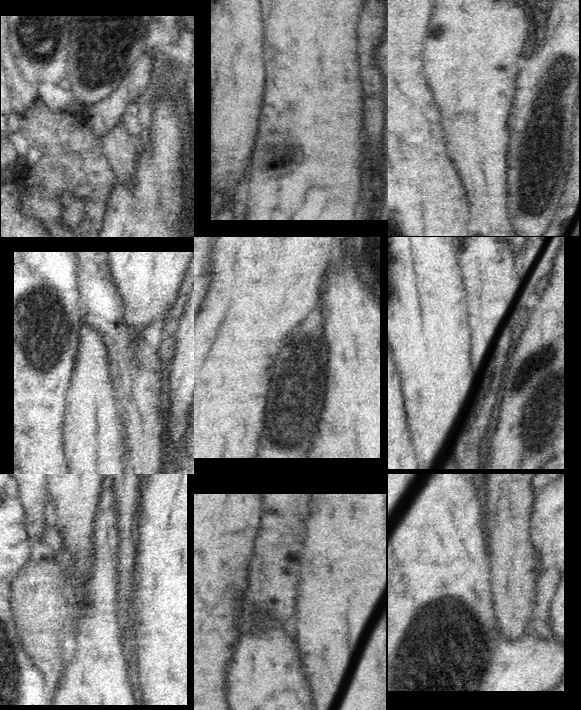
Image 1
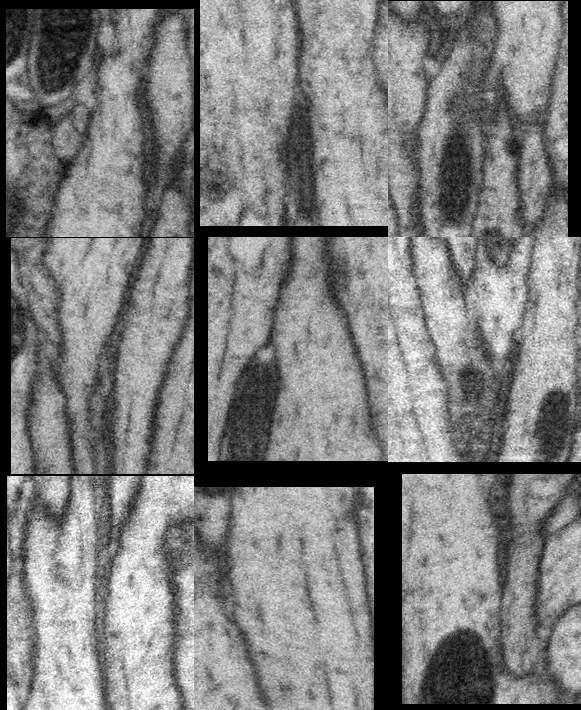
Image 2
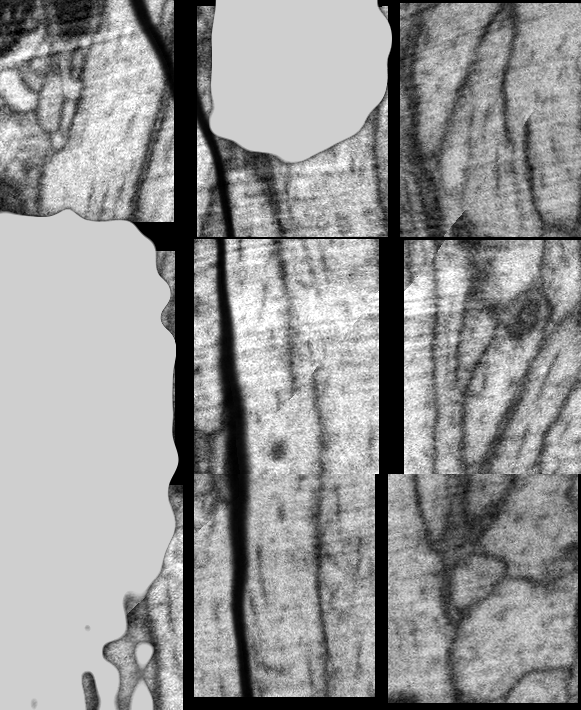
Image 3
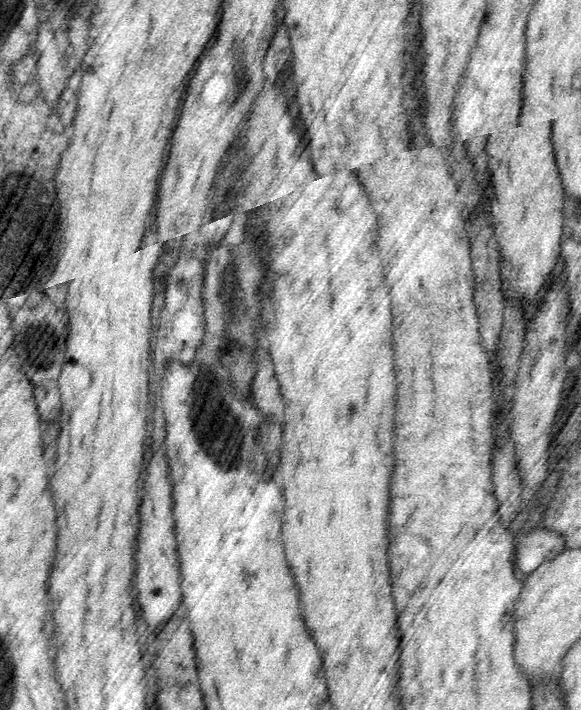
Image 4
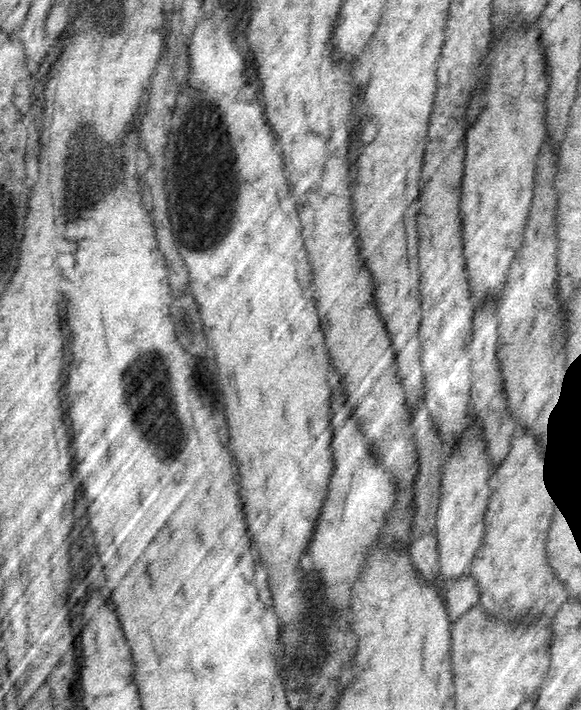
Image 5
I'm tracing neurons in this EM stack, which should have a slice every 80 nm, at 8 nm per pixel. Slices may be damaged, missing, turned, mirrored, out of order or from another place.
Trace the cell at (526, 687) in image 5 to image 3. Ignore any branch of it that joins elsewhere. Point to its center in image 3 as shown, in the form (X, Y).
(527, 624)

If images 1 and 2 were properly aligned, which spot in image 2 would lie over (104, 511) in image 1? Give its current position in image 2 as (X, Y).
(79, 527)

